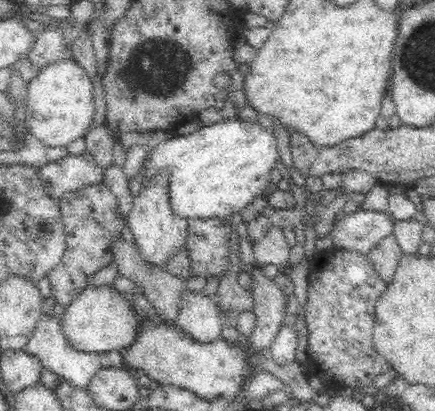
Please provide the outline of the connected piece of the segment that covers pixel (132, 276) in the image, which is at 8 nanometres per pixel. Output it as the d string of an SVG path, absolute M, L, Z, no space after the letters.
M118 238L118 242L114 244L113 258L113 262L116 263L118 268L118 274L122 274L122 276L127 277L128 280L132 280L132 282L135 282L137 286L142 288L143 294L150 301L161 320L167 322L167 324L175 324L180 310L180 295L184 290L185 279L160 269L158 265L150 265L148 261L144 261L142 255L138 254L140 254L140 251L136 249L134 244L127 243L122 238Z

